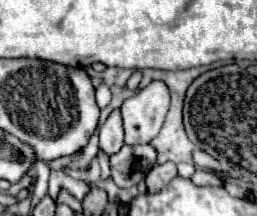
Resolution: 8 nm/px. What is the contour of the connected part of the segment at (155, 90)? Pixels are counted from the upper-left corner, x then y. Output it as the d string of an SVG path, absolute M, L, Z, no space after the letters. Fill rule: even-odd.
M153 81L121 105L125 145L149 143L161 129L169 111L169 91L165 83Z

